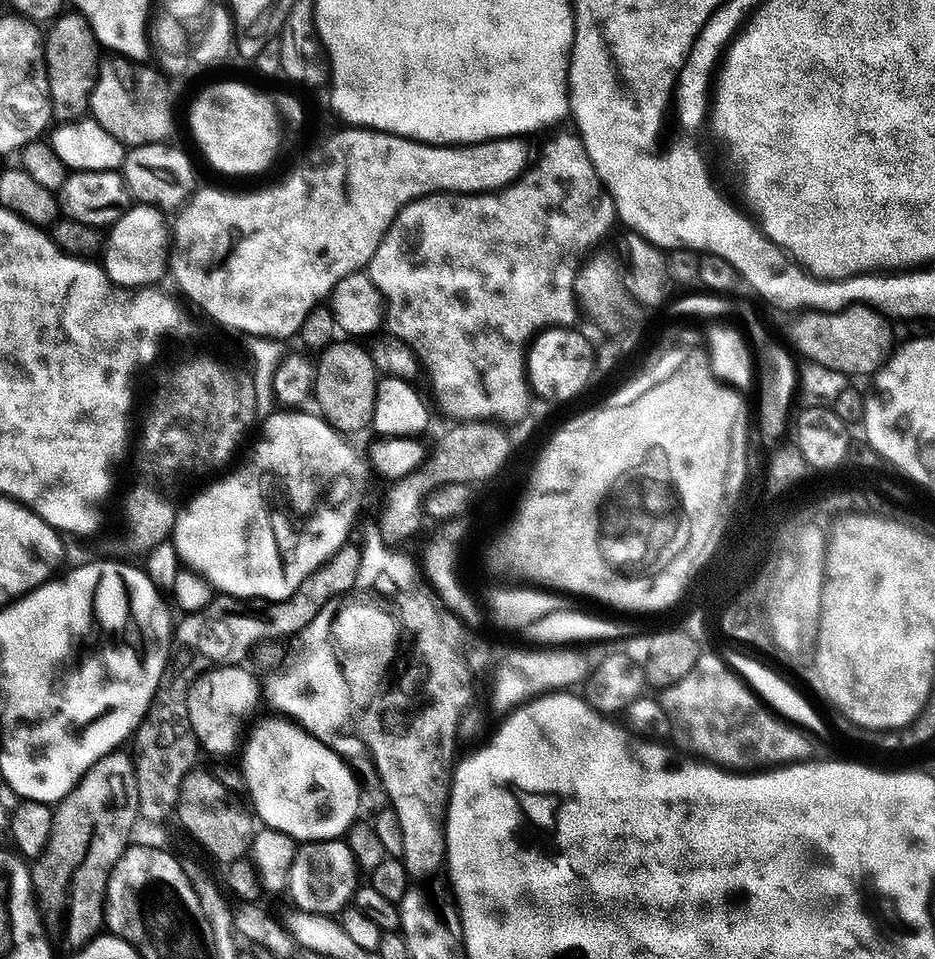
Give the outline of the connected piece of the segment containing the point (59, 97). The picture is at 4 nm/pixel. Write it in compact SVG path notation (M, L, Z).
M75 10L65 11L47 25L43 38L53 117L60 122L83 117L88 112L88 95L92 92L102 59L102 49L90 22Z

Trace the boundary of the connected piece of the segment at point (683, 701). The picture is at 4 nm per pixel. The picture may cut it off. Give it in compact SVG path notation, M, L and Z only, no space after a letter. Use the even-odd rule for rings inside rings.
M700 655L694 670L676 684L667 685L663 692L664 709L684 731L691 751L722 768L767 770L813 755L809 733L773 712L719 655Z

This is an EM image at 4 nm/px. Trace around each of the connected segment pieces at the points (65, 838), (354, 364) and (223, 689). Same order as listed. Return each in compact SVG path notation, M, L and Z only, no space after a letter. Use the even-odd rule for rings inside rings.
M60 803L55 805L52 813L49 842L44 851L35 858L30 868L32 891L36 893L49 933L57 941L68 938L68 934L70 934L70 918L72 918L70 914L72 914L76 874L88 862L88 854L92 848L90 838L92 838L94 824L90 822L90 806L78 806L78 810L76 810L76 806L62 806Z
M337 338L319 353L319 358L315 361L315 389L314 401L319 415L323 416L333 428L345 434L360 432L372 423L374 414L374 398L376 397L376 381L378 373L376 363L372 361L372 353L367 347L363 348L363 343L352 338Z
M221 666L201 674L188 688L186 718L196 735L197 745L212 756L228 756L239 749L245 735L244 723L262 704L262 684L244 666Z

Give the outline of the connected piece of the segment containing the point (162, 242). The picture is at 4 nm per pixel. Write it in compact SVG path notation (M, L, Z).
M139 202L133 203L127 210L122 214L122 218L118 218L116 221L111 224L111 226L107 229L106 232L106 243L102 248L102 257L104 256L104 260L102 259L102 267L104 273L108 275L108 277L112 280L113 284L119 284L121 288L147 288L149 286L156 286L161 283L160 279L163 276L166 276L166 273L170 268L170 224L166 219L164 221L165 213L161 211L159 208L152 207L151 204L141 204Z

